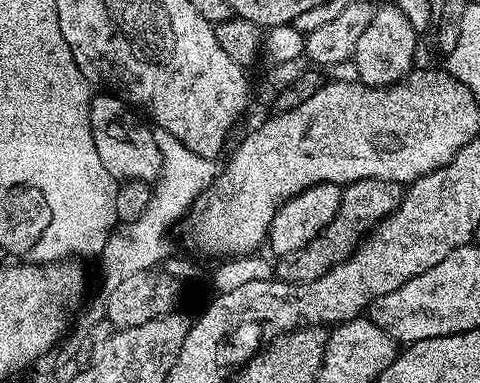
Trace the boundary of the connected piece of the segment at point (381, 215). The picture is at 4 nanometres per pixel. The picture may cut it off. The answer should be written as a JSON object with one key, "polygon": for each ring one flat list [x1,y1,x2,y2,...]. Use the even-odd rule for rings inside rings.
{"polygon":[[365,178,346,185,341,194,341,206,337,206,337,214,317,238,313,238,301,250,297,250,288,256,280,256,274,261,274,279,284,280,290,284,303,284,307,280,317,278,325,274,333,266,337,266,342,260,347,260,351,253,359,247,359,241,371,231,375,225,380,224,384,218,403,200,404,185,392,180,378,180,377,178]]}

